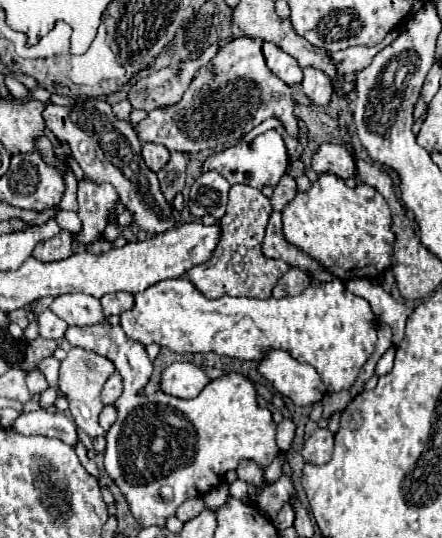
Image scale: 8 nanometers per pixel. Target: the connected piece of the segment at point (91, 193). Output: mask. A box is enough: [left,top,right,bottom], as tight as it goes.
[73,179,117,243]

